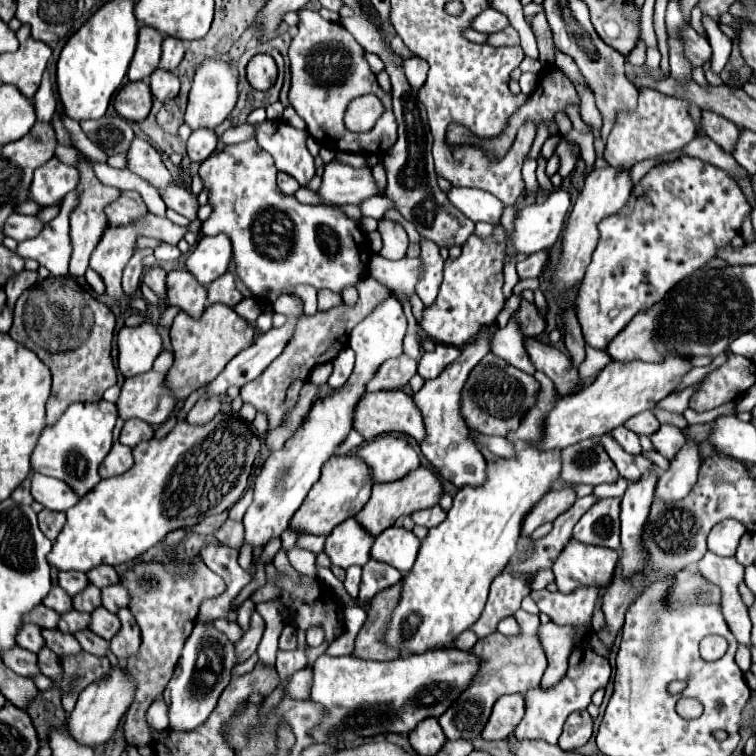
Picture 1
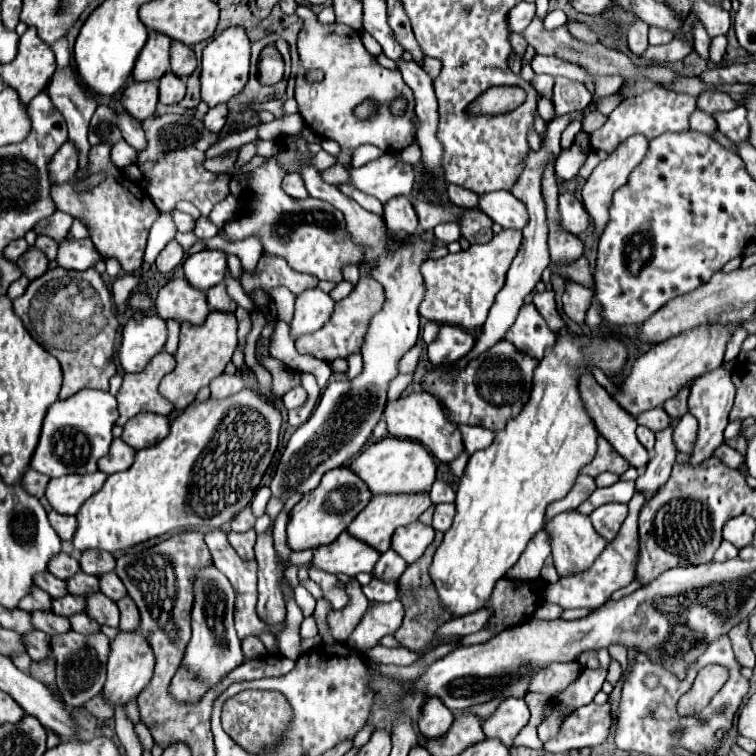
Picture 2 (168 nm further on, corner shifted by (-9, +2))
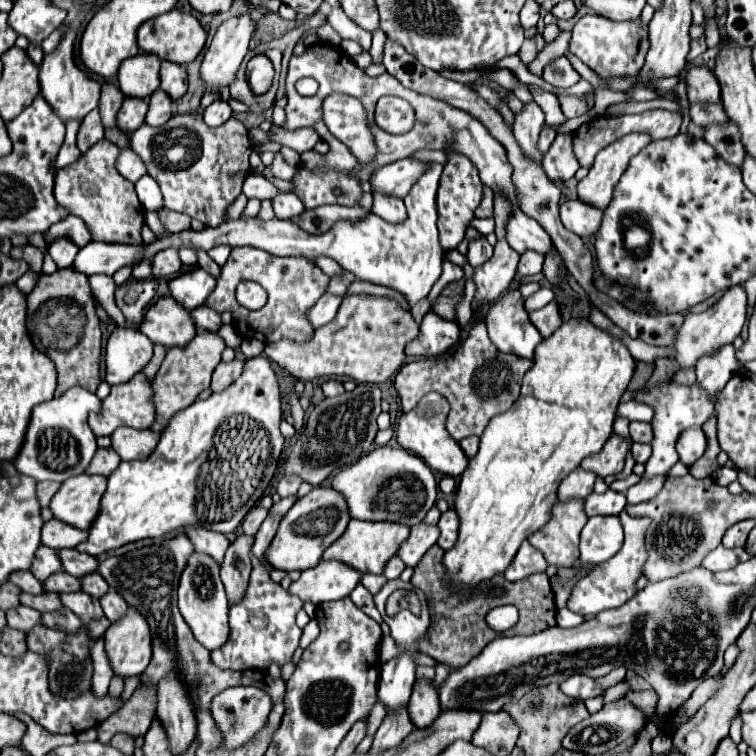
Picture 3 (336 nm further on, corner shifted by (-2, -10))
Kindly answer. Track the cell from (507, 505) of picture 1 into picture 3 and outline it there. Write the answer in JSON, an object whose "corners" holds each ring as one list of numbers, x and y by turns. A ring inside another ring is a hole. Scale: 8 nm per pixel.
{"corners":[[585,318,563,322,535,348,533,366,523,376,519,398,505,414,491,418,481,436,479,452,469,460,457,486,455,510,461,518,459,540,443,558,449,588,455,592,467,592,483,580,491,580,495,574,507,570,521,542,547,522,561,480,577,468,585,456,599,452,611,436,619,398,633,372,635,360,623,340,593,326]]}

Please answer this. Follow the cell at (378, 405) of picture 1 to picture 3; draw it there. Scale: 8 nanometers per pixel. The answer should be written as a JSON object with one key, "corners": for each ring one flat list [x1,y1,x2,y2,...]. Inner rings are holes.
{"corners":[[439,392,425,394,419,400,417,408,413,408,411,412,407,412,407,414,403,414,399,418,399,424,397,424,397,442,407,452,423,458,431,470,435,470,439,474,447,474,447,476,459,478,465,472,469,458,465,456,465,452,459,446,459,442,455,442,449,436,449,432,447,432,447,428,445,428,447,414,449,414,449,402,447,402,445,396,441,396]]}

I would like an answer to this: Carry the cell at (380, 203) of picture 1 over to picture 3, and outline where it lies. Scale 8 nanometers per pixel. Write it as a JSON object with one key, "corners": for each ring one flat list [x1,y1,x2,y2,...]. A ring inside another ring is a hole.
{"corners":[[475,218,475,220,471,222,471,226,477,228,483,236,487,236,487,234,491,234,491,232,495,230,495,220,493,220,493,218,483,218,483,220]]}

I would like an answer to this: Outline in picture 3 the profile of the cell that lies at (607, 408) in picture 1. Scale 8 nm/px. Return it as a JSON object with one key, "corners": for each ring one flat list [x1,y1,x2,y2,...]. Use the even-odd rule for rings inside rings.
{"corners":[[733,286,705,312,685,316,685,324,681,326,681,332,673,344,677,350,675,360,681,364,681,368,695,366,695,362,701,356,711,354,725,344,731,344,739,336,745,320,747,320,747,292,743,286]]}

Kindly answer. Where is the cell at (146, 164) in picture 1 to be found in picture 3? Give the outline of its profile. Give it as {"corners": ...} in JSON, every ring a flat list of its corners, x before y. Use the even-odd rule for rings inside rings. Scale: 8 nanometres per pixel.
{"corners":[[103,82,101,98,99,98,99,112,101,112,101,120,103,120,105,128,115,126,115,116,121,108,123,98,125,96,123,96,123,92,119,90,119,86,115,82]]}

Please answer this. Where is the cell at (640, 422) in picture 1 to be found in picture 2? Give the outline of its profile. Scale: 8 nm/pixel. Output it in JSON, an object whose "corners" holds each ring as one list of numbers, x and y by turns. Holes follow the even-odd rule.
{"corners":[[654,408,652,412,644,412,640,414,638,418,638,424,650,428,652,432,660,432,660,430,666,430,670,426,670,416,664,412,664,408]]}

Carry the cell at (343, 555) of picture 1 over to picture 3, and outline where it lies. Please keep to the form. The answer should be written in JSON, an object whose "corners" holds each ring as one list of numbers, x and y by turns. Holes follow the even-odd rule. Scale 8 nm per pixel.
{"corners":[[321,560,315,568,301,572,301,578,289,586,289,594,299,596,303,602,323,604,341,600,351,594,359,584,361,574,337,560]]}

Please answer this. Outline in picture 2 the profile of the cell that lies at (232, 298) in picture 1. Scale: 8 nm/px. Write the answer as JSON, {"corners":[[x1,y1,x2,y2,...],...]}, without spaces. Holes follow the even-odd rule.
{"corners":[[222,282,222,284,216,284,214,288,210,288,208,292,206,292,206,296,208,296,208,304,210,304,210,308,214,308,214,310,222,310,222,312,234,312,236,310,236,302,228,296,228,292,226,292,226,284]]}

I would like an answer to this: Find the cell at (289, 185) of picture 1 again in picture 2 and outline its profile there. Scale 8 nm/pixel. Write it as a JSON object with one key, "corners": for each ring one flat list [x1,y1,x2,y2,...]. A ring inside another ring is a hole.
{"corners":[[296,172,286,174,286,178,284,178,284,182,282,182,282,188,284,188,284,192,286,192,288,196,292,196,292,198,296,198,296,200,308,198,308,192,306,192,306,188,304,188,304,182,300,180,300,176,296,176]]}

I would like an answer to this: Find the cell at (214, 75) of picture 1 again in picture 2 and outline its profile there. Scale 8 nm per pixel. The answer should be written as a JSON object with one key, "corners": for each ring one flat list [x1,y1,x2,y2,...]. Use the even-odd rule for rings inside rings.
{"corners":[[228,28,216,38,212,38,210,44,204,48,202,56,202,72,200,72,202,102,206,102,210,108,218,104,228,104,236,94,244,90,248,82,248,68,250,68,250,42,244,28]]}

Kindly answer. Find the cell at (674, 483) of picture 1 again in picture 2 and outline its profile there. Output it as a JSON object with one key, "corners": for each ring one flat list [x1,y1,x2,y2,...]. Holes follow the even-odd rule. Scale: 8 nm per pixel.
{"corners":[[724,368,708,372,708,376,700,376,700,380,692,384,688,406,692,416,698,420,698,438,688,460,690,466,700,466,708,458,712,458,714,450,724,442,724,428,728,424,728,412,732,408,732,400,734,400,734,384,730,380,730,372]]}

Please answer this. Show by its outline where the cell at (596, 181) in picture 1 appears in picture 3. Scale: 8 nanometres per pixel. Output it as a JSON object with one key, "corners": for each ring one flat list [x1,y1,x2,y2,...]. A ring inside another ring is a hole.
{"corners":[[633,132,629,136,623,136,621,140,615,140,605,150,601,150,595,156,595,164,591,166,589,174,579,182,579,198,587,204,593,204,601,210,607,208,611,202,613,190,621,178,621,174,627,170,629,160,641,152,651,142,651,136,645,132]]}

